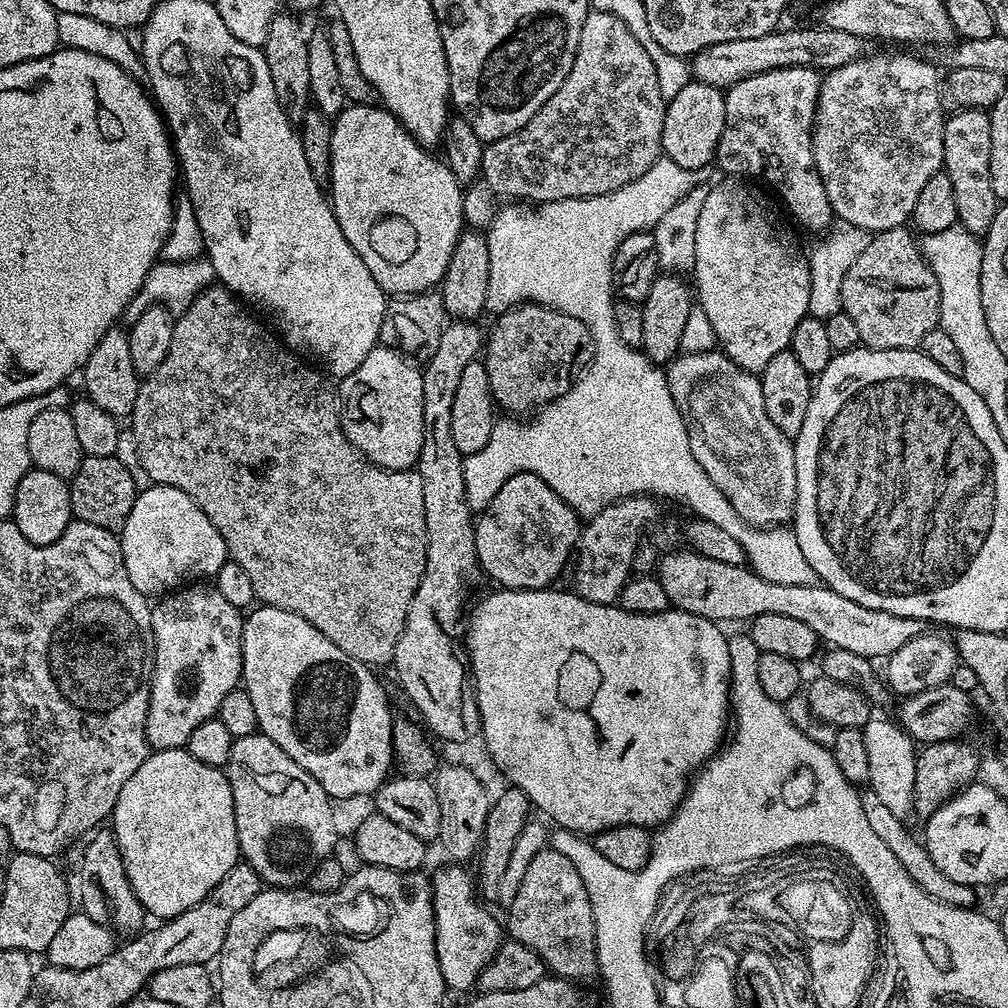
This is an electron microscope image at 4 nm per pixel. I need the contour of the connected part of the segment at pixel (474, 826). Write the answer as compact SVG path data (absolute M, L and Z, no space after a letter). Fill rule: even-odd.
M448 764L437 767L434 773L434 783L438 794L438 806L442 806L442 822L438 844L444 847L444 852L452 862L468 862L477 855L480 841L484 838L484 827L488 817L490 795L484 789L484 784L468 768L460 764Z

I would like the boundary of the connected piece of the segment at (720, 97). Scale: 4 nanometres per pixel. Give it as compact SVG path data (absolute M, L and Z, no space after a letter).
M691 83L682 85L673 96L671 93L664 110L660 143L663 155L678 162L678 166L686 170L704 167L715 161L716 147L722 138L726 122L724 92L715 88L713 84Z

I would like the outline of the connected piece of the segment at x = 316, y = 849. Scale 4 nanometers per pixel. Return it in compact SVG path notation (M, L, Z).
M263 734L233 739L226 775L234 798L234 822L243 863L249 864L265 885L307 885L310 873L335 853L336 816L326 790Z

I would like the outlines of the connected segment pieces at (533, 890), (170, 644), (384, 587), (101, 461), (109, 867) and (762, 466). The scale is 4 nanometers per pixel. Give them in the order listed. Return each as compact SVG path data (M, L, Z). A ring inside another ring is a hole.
M546 846L538 854L534 854L534 858L530 861L530 866L526 866L526 874L522 874L518 883L515 885L516 897L512 900L512 905L508 908L508 924L506 920L506 932L511 939L522 942L526 946L530 946L530 950L534 950L544 960L544 967L553 977L560 977L563 980L571 982L579 982L578 980L588 980L597 975L597 962L596 962L596 923L594 922L594 914L591 913L590 895L586 892L583 885L582 878L579 877L578 872L575 870L574 865L570 862L569 858L564 857L560 853L556 853L552 847Z
M184 586L161 595L152 604L156 656L146 714L149 749L184 748L195 728L219 713L222 698L237 688L244 675L244 621L241 609L230 606L214 586Z
M213 286L204 289L186 311L175 317L170 350L166 350L162 366L141 379L138 402L134 402L130 417L138 458L153 484L169 484L182 490L202 510L202 514L210 518L226 542L230 559L246 570L254 586L256 600L261 605L290 610L306 618L314 630L326 634L338 650L346 650L346 654L358 662L369 666L391 665L398 638L402 638L402 630L406 626L410 602L414 602L418 582L422 582L422 574L426 570L426 502L422 498L422 478L415 470L390 470L367 460L344 436L340 425L338 392L333 385L331 388L327 384L329 381L325 373L301 359L275 331L267 332L247 310L227 288Z
M85 456L78 470L70 478L68 485L73 517L82 522L90 522L90 526L102 526L102 530L119 534L126 526L126 518L130 518L130 510L134 510L134 502L138 495L133 479L122 462L115 456Z
M100 830L88 842L84 848L84 857L80 860L80 876L84 880L93 880L96 884L90 885L84 892L83 911L99 924L107 924L113 933L131 938L145 927L146 913L142 902L138 902L134 894L134 886L130 886L130 878L126 874L126 866L122 862L116 838L111 831Z
M720 350L677 355L667 365L666 375L688 430L690 450L710 482L726 494L747 524L765 530L787 525L796 511L796 449L770 422L759 375L742 370Z

